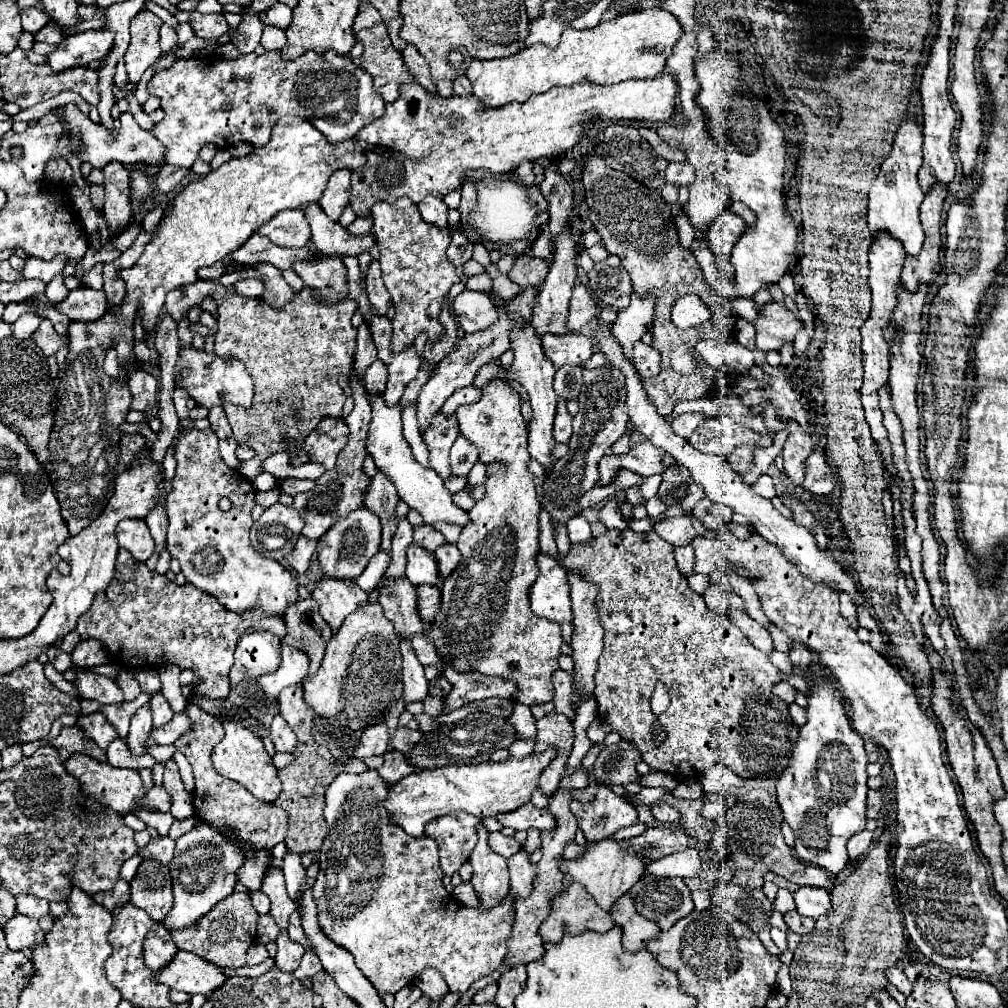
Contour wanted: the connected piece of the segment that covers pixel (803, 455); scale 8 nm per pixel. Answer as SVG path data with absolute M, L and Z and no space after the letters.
M789 423L787 429L789 429L789 437L783 445L785 473L797 487L803 487L805 459L813 453L813 443L811 443L811 437L803 431L799 423Z

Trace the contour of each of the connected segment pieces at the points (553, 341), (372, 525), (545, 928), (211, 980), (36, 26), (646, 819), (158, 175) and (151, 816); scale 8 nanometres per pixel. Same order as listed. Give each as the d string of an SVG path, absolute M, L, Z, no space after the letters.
M545 333L541 339L543 339L545 355L553 361L553 365L557 369L563 365L583 367L593 355L591 339L585 335L551 335L551 333Z
M355 509L345 519L337 521L317 541L321 573L337 579L355 579L363 573L369 559L379 551L379 545L381 545L381 521L377 519L377 515L369 509Z
M581 883L569 885L561 895L553 899L549 917L541 923L539 935L543 941L557 943L563 935L579 935L583 931L605 933L615 927L615 921L603 911L593 897L581 887Z
M177 951L169 965L153 973L153 979L187 995L209 995L227 981L223 969L187 951Z
M27 7L21 11L21 23L23 23L23 31L37 33L41 27L45 27L49 23L49 17L39 7Z
M637 805L637 813L639 813L639 819L647 825L647 827L659 827L659 825L671 825L671 823L657 823L653 817L651 817L651 809L647 805Z
M163 165L159 167L155 173L155 187L163 193L169 193L175 189L175 185L179 185L183 181L183 177L189 175L189 169L181 169L181 167L173 167L173 165Z
M137 809L131 813L137 815L147 827L153 827L159 835L167 835L169 833L169 827L175 821L171 813L149 813L149 811L141 809Z

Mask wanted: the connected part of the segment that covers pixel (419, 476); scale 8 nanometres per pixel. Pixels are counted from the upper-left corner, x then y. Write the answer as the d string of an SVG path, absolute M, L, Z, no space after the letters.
M369 393L369 405L371 405L371 425L369 425L369 433L367 433L367 441L365 441L367 453L373 457L377 469L381 473L385 473L385 477L389 481L393 481L393 485L399 491L399 497L411 509L419 511L421 517L425 519L425 523L429 523L429 525L433 525L435 521L467 525L469 523L467 511L453 505L451 493L443 485L443 479L433 469L427 469L427 467L423 467L415 461L413 451L411 451L409 443L403 437L401 407L399 405L387 407L381 393Z

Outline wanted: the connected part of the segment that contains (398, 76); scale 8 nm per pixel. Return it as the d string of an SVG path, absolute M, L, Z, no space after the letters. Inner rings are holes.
M381 23L377 27L357 31L355 35L363 43L361 61L363 69L375 79L375 91L385 99L385 103L395 101L401 83L415 83L415 79L405 71L401 53L393 49L387 27Z

